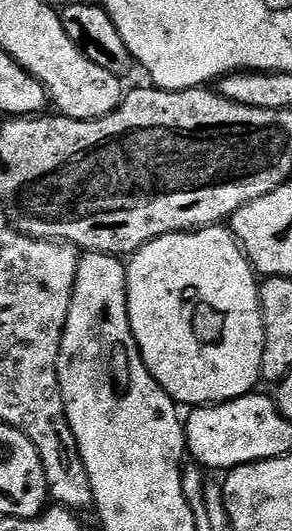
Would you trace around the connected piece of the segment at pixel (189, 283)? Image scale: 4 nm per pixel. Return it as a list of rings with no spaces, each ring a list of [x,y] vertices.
[[[228,226],[164,235],[133,252],[127,263],[131,284],[129,324],[143,361],[174,404],[226,403],[250,394],[261,379],[263,317],[261,289],[249,258]]]

